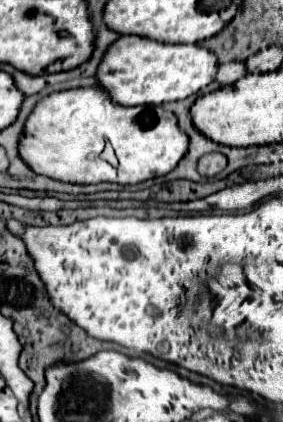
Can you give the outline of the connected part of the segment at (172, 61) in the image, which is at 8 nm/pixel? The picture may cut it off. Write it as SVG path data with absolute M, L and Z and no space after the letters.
M122 35L102 55L96 69L98 87L118 105L162 105L198 93L214 81L218 61L198 45L166 45L146 37Z

